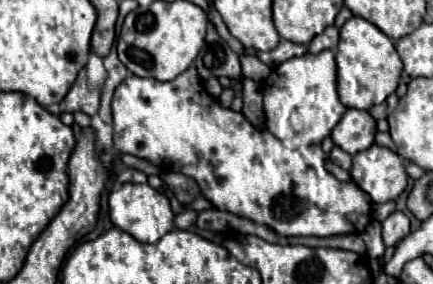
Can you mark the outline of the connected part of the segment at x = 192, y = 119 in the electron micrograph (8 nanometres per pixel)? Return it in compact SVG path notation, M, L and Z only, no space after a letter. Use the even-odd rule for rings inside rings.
M189 66L177 78L159 82L153 78L127 76L113 96L113 144L119 154L147 158L157 168L181 172L199 184L201 194L217 208L269 226L279 236L337 236L363 232L371 220L371 200L351 182L339 182L325 168L325 152L321 146L301 146L289 150L267 128L253 128L241 112L221 106L207 94L197 76L197 68Z

